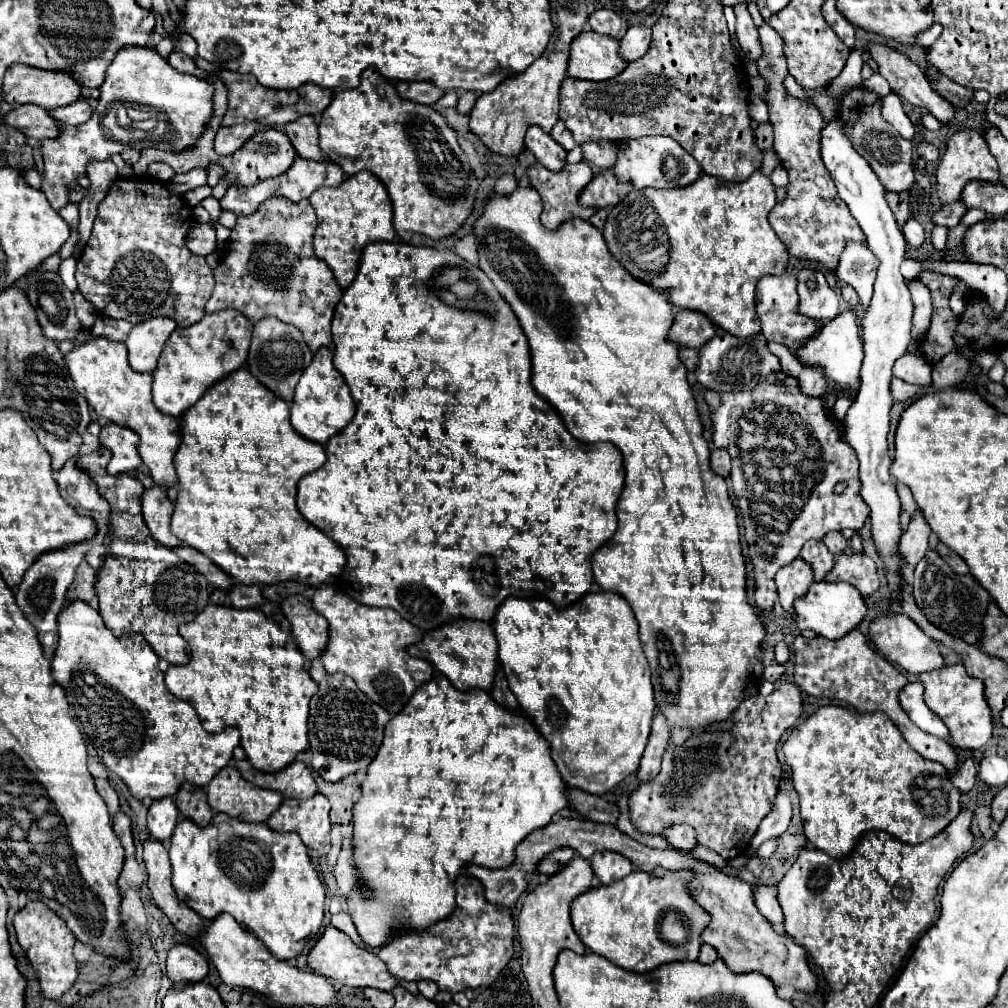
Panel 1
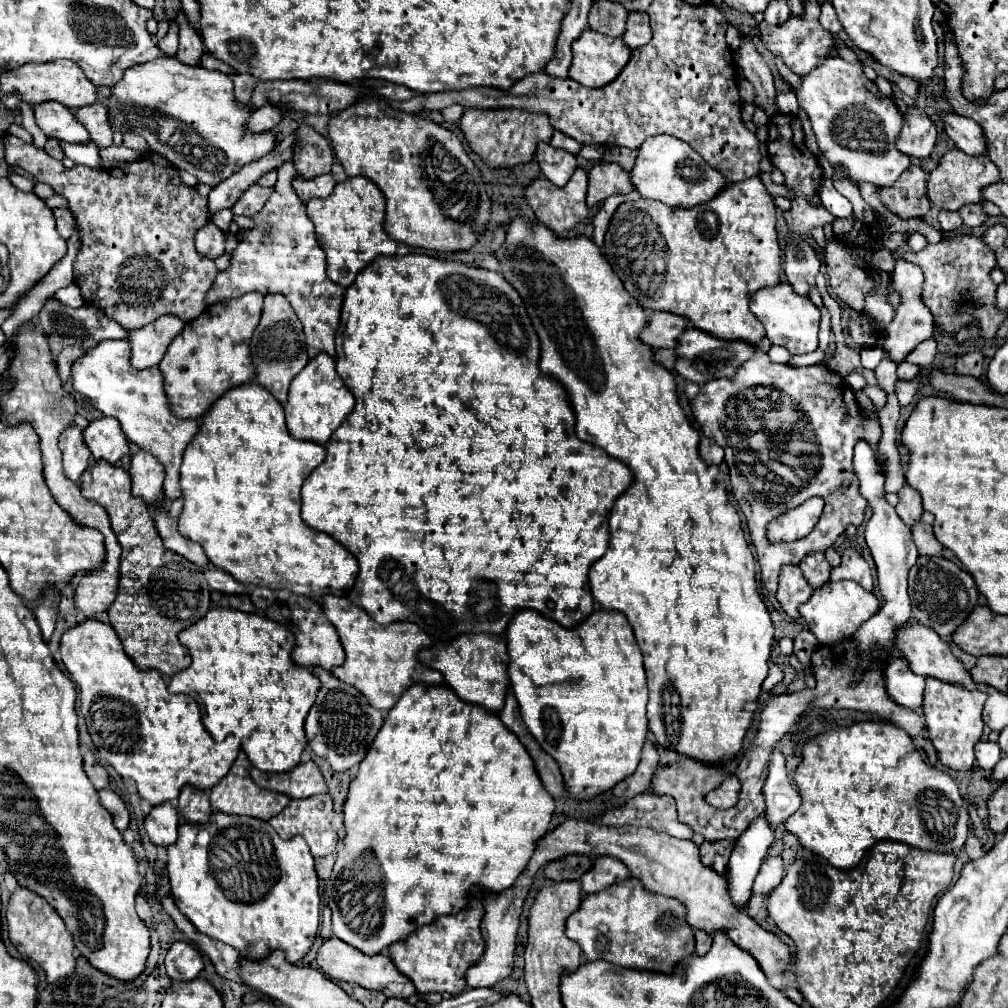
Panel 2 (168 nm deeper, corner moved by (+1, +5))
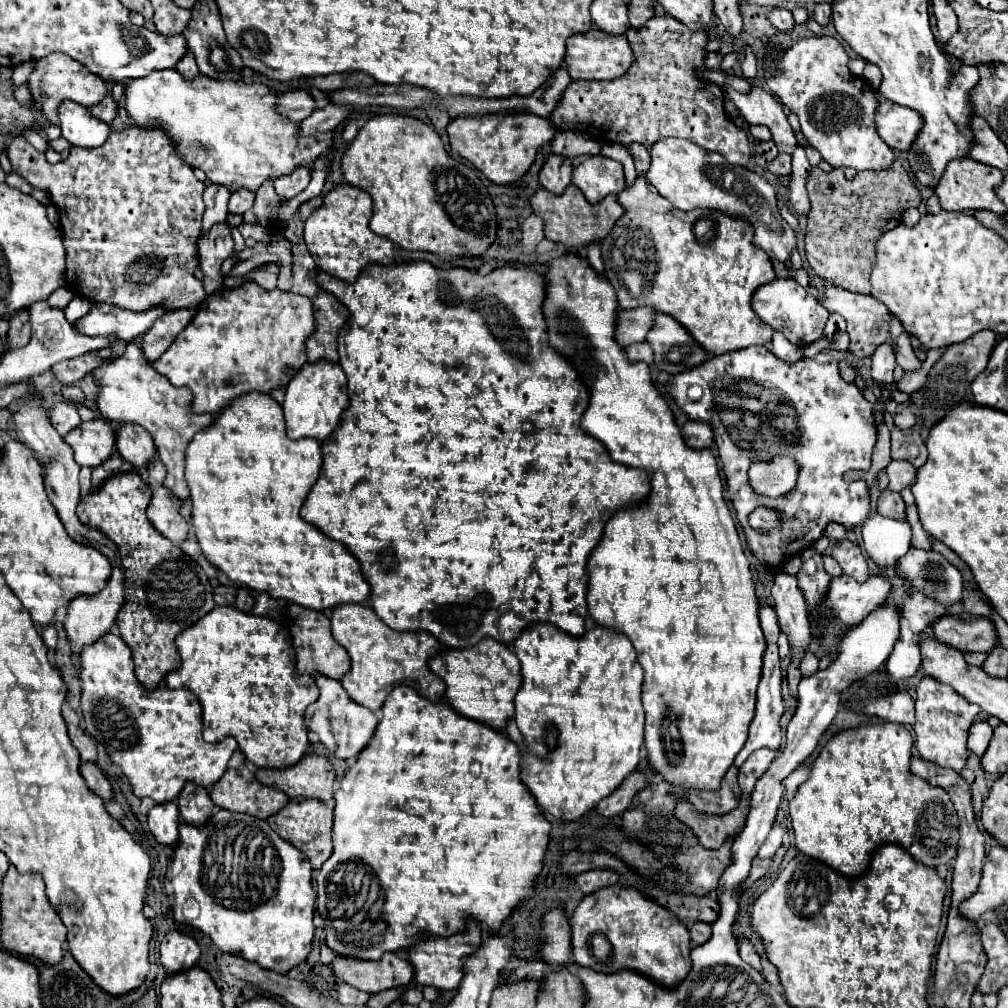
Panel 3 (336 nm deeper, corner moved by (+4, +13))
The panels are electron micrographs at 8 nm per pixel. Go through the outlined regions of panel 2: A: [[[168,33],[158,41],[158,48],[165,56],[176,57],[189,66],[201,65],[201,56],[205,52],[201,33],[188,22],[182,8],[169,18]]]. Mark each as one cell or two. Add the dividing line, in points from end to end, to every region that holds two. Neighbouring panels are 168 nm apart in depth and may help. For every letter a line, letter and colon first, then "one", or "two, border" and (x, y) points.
A: two, border (173, 16), (177, 26), (178, 37), (176, 56)

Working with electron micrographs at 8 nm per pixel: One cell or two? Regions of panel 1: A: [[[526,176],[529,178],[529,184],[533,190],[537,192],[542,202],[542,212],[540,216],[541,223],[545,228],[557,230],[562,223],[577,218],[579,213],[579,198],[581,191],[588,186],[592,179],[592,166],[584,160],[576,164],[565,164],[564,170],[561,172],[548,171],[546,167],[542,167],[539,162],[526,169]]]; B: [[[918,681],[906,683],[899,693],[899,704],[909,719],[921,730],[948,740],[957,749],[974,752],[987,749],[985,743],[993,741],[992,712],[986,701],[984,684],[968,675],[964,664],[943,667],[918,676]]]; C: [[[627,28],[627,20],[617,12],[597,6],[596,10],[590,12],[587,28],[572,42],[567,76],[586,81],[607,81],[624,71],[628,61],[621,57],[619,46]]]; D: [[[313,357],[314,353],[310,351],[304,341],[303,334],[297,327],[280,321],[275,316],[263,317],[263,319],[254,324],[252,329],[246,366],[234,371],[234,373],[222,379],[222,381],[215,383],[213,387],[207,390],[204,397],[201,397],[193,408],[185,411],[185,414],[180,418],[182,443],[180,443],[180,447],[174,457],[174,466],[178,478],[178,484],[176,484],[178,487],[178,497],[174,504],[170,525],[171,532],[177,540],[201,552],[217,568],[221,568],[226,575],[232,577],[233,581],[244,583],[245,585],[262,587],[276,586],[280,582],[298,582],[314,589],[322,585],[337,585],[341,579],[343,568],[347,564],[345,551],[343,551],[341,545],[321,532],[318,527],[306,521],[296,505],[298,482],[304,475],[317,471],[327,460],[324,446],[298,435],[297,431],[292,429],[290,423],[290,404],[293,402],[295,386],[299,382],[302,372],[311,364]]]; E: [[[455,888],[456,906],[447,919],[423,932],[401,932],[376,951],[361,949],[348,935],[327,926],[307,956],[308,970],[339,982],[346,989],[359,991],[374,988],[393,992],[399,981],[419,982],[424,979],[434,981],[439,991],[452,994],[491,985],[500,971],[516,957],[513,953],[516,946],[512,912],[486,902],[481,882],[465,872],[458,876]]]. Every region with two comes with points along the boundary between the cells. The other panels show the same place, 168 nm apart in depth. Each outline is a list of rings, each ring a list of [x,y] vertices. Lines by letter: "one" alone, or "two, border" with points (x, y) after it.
A: one
B: two, border (918, 680), (923, 686), (924, 703), (947, 728), (948, 740)
C: two, border (586, 28), (603, 34), (619, 40)
D: two, border (245, 366), (263, 385), (289, 404)
E: two, border (375, 951), (387, 969), (399, 980)

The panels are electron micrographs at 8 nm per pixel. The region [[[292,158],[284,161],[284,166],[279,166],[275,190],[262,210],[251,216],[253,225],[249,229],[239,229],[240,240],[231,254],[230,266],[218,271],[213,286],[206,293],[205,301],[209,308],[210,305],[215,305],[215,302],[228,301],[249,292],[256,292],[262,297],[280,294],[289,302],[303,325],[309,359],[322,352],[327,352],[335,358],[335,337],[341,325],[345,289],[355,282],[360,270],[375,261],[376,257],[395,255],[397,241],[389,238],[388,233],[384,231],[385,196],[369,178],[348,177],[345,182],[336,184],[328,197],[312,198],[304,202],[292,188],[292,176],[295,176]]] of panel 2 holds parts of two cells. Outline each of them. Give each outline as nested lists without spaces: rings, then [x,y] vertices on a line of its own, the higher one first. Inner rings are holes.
[[[292,158],[284,161],[284,166],[279,166],[280,170],[278,170],[278,182],[275,184],[275,190],[263,205],[262,210],[255,216],[251,216],[253,225],[249,229],[239,229],[240,240],[236,250],[231,254],[230,266],[228,269],[218,271],[213,286],[206,293],[205,301],[209,308],[210,305],[215,305],[215,302],[228,301],[249,294],[249,292],[256,292],[262,297],[269,294],[280,294],[289,302],[290,307],[296,313],[296,317],[303,325],[309,359],[315,358],[322,352],[327,352],[332,358],[335,358],[337,354],[335,337],[339,325],[341,325],[341,309],[345,288],[336,285],[328,277],[326,254],[318,245],[314,223],[308,218],[307,202],[302,201],[292,188],[292,176],[295,176],[295,166],[292,166]]]
[[[355,176],[340,182],[326,198],[312,198],[306,204],[315,235],[327,260],[328,277],[345,289],[355,282],[360,270],[381,255],[395,255],[397,241],[384,231],[385,196],[369,178]]]

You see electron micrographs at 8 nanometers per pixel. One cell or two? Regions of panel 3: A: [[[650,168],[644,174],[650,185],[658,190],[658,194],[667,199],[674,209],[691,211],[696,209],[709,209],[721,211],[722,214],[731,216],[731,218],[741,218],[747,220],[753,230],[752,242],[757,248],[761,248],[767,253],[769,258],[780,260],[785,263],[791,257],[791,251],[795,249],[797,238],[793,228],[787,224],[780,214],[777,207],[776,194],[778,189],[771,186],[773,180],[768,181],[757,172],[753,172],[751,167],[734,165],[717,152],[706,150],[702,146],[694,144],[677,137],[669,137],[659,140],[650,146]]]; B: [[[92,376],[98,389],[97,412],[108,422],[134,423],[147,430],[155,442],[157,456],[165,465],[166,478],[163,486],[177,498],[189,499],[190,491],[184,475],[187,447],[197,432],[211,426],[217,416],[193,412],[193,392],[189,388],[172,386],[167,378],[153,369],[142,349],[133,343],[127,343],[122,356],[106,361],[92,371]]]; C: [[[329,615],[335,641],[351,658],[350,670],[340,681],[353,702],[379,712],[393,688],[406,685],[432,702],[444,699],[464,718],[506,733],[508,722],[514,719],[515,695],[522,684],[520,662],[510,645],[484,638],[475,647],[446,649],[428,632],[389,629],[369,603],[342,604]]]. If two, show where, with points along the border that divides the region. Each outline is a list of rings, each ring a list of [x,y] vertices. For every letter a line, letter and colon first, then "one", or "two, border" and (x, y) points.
A: one
B: one
C: two, border (443, 649), (429, 661), (428, 665), (445, 686), (444, 698)

